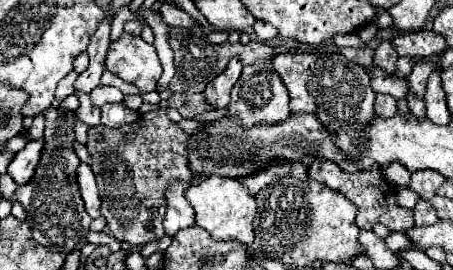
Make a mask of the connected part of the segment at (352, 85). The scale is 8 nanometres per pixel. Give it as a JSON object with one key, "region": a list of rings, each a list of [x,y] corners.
{"region":[[[281,53],[273,59],[273,69],[281,75],[283,83],[289,89],[291,113],[315,113],[325,129],[339,137],[337,145],[345,153],[353,155],[357,149],[357,143],[353,143],[353,139],[361,139],[365,125],[375,115],[375,92],[369,85],[369,75],[365,73],[365,69],[345,59],[341,53],[323,57],[313,53]]]}

